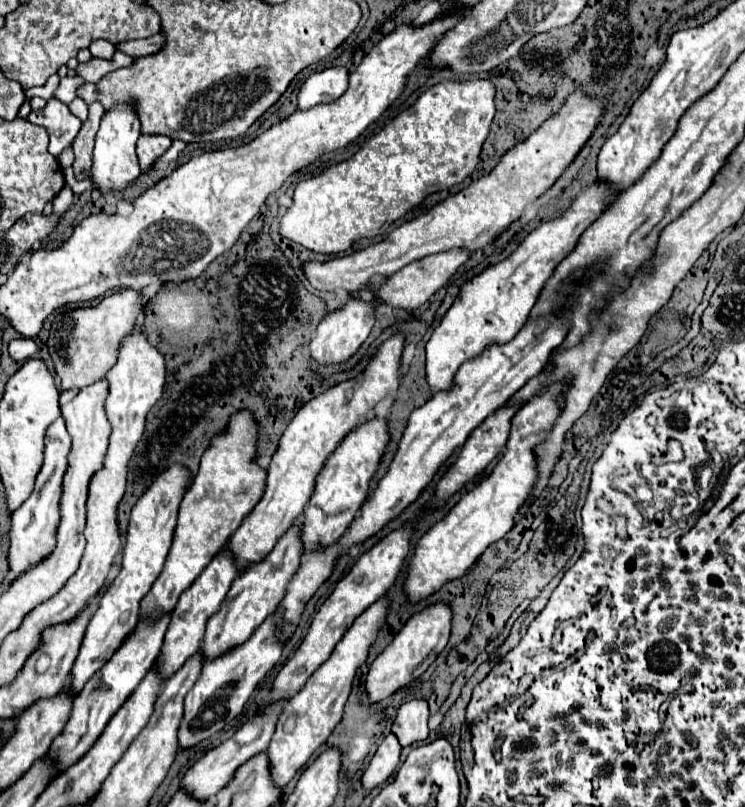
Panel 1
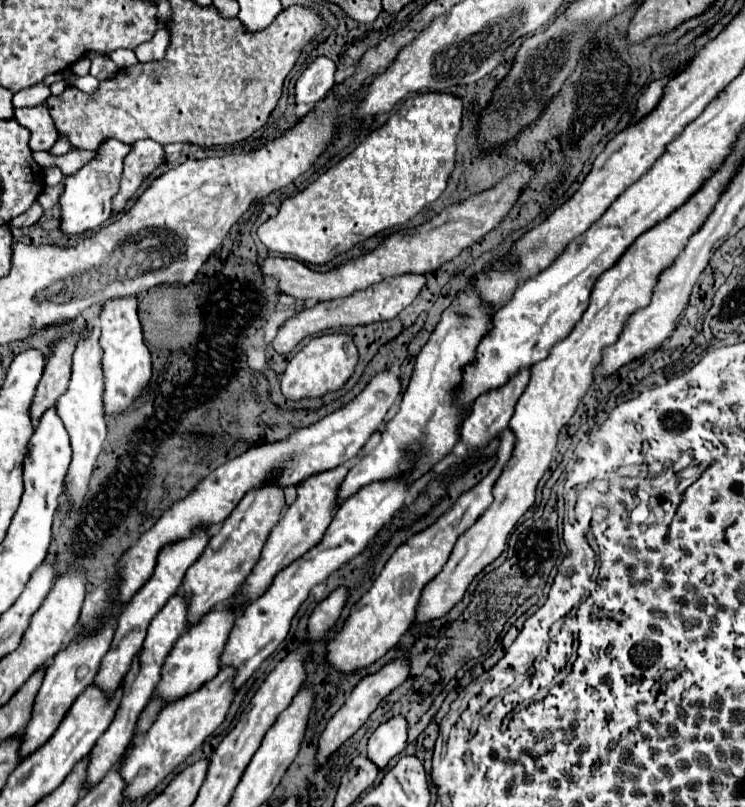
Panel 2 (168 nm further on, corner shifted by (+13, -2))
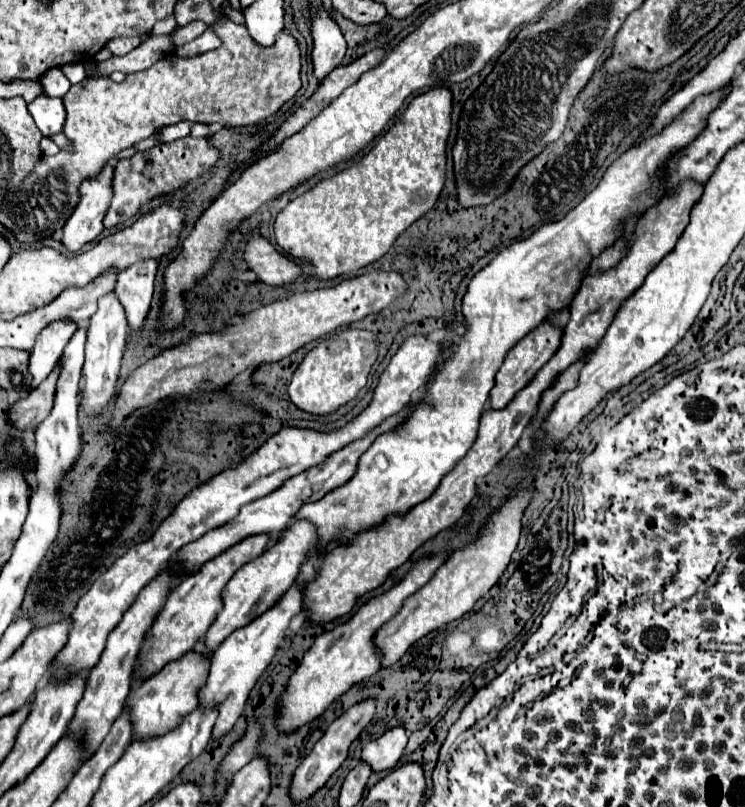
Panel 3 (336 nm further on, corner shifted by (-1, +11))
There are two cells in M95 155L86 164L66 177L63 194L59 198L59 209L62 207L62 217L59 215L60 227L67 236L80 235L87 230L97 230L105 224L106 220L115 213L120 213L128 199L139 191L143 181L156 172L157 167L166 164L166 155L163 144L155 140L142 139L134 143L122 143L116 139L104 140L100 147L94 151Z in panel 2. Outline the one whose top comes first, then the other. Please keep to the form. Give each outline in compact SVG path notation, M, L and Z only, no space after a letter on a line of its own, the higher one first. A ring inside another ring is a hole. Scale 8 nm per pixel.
M116 139L104 140L100 147L94 151L95 155L86 164L80 167L66 177L66 185L63 194L59 198L59 209L62 207L62 217L59 215L60 227L67 236L80 235L87 230L97 230L105 224L106 220L113 215L112 199L119 191L119 185L122 179L124 157L130 152L130 144L122 143Z
M142 139L130 144L130 152L124 157L122 179L119 185L119 191L112 199L113 213L120 213L128 199L139 191L143 181L151 174L156 172L157 167L166 164L166 155L164 153L163 144L155 142L155 140Z

